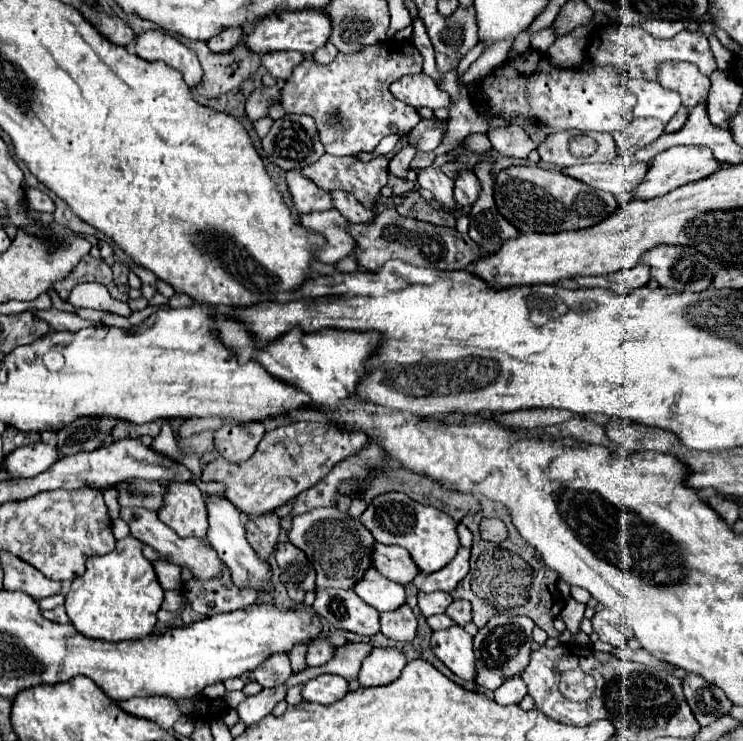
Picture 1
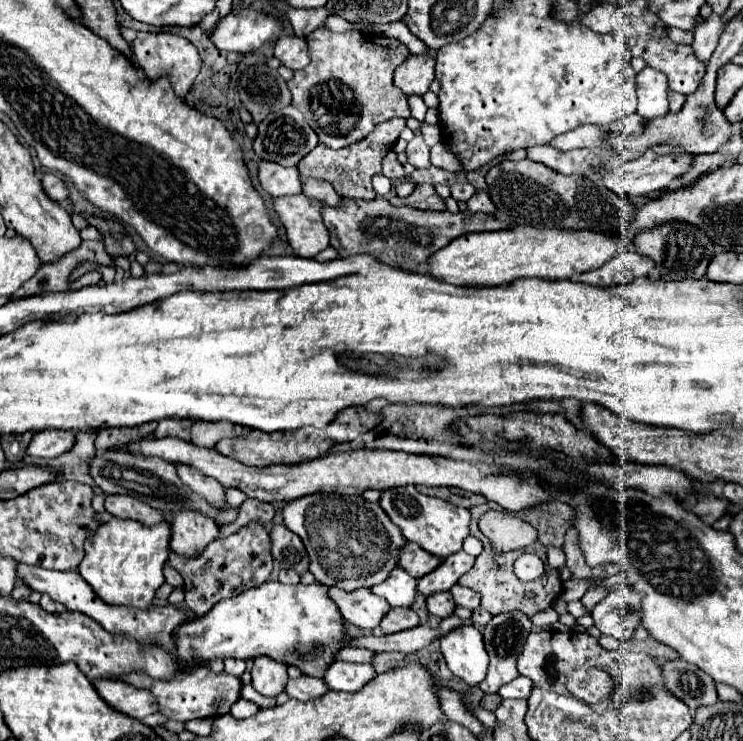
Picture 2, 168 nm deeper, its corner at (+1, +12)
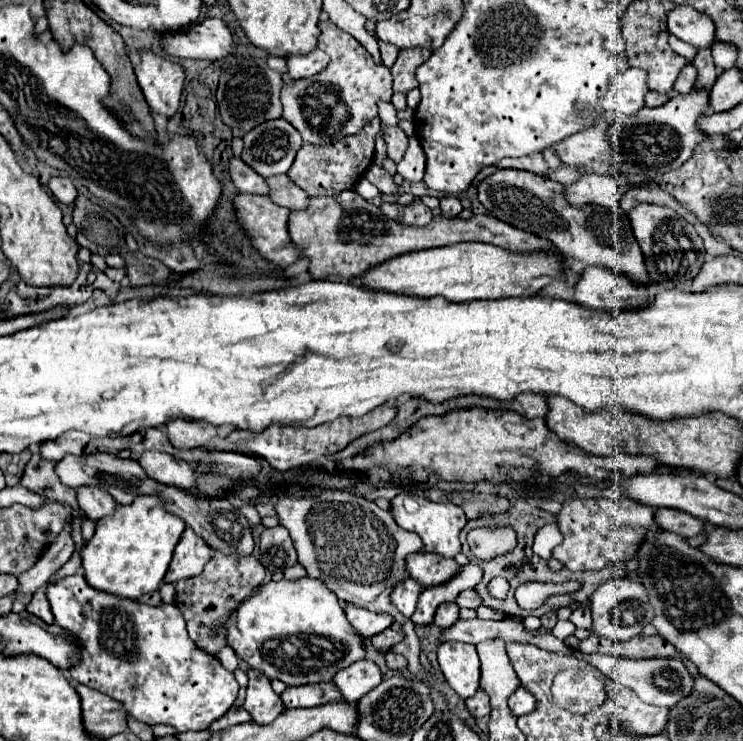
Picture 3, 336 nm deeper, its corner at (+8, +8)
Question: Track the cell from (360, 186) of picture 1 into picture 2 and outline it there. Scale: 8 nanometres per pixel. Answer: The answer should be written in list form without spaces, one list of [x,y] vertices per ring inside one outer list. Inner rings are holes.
[[[393,118],[393,120],[381,122],[367,138],[359,140],[357,144],[345,146],[341,150],[333,150],[333,148],[327,148],[325,144],[319,144],[317,148],[313,148],[313,152],[309,152],[309,156],[303,156],[301,164],[297,164],[297,168],[299,168],[301,176],[329,180],[333,184],[333,188],[337,192],[341,192],[341,196],[345,196],[345,198],[373,200],[377,194],[371,186],[371,178],[381,172],[381,160],[395,146],[403,128],[405,128],[405,118]]]

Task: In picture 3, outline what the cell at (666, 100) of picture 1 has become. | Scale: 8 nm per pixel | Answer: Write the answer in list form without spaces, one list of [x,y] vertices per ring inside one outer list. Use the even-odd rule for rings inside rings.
[[[628,68],[610,80],[606,96],[602,96],[602,112],[612,111],[633,115],[644,106],[644,96],[648,92],[646,72],[640,68]]]

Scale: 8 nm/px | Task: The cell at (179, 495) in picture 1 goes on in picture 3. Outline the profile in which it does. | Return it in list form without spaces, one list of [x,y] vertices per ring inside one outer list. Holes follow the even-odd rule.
[[[186,528],[180,542],[174,548],[174,556],[164,576],[164,582],[176,584],[178,580],[198,576],[212,554],[212,548],[202,538],[198,538],[192,528]]]

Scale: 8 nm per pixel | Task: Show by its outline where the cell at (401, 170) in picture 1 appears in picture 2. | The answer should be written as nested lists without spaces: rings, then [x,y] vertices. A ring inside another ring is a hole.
[[[393,150],[383,158],[383,174],[387,178],[391,178],[391,180],[397,180],[397,178],[403,178],[405,176],[403,164],[397,160],[397,154]]]

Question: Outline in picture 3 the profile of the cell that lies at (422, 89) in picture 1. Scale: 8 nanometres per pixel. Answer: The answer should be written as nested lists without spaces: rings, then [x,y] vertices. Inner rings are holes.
[[[402,48],[398,54],[398,60],[392,66],[392,78],[394,78],[394,92],[410,92],[418,86],[418,80],[414,76],[416,68],[428,60],[430,50],[426,48]]]

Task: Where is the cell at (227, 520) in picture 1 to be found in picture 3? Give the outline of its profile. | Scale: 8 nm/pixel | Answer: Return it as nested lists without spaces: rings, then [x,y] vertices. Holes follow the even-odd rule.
[[[146,450],[138,458],[138,464],[144,468],[146,476],[150,476],[152,480],[160,480],[160,484],[190,488],[196,482],[196,472],[188,462],[160,450]]]

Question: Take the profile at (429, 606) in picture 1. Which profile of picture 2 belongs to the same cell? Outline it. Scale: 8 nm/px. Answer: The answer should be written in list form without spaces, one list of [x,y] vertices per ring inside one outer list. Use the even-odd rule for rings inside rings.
[[[437,592],[433,596],[427,596],[425,602],[427,602],[429,612],[435,614],[435,616],[439,616],[439,618],[451,616],[451,612],[455,608],[455,602],[453,602],[453,598],[451,598],[449,592]]]

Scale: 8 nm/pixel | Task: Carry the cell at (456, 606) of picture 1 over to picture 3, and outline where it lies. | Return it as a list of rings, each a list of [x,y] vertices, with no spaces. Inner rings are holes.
[[[464,590],[464,592],[458,594],[456,604],[458,604],[460,608],[478,608],[478,606],[482,604],[482,600],[478,598],[478,592],[474,592],[474,590]]]

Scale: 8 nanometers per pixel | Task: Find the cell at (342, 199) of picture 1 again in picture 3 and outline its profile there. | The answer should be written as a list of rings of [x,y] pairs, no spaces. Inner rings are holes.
[[[270,176],[266,178],[266,182],[270,184],[268,198],[274,204],[290,210],[308,208],[308,194],[302,188],[298,188],[288,176]]]

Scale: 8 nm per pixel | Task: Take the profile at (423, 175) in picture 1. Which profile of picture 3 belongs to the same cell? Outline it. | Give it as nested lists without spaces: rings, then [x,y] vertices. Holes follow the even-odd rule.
[[[386,126],[382,128],[382,138],[386,142],[386,152],[394,162],[400,162],[402,154],[408,148],[408,138],[398,126]]]

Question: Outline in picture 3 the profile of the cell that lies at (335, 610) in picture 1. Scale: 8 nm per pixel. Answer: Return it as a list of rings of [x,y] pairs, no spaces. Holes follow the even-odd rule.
[[[346,604],[344,610],[346,610],[346,616],[348,616],[348,622],[364,638],[370,638],[370,636],[386,630],[394,622],[388,614],[378,614],[378,612],[362,610],[362,608],[356,608],[356,606],[350,606],[350,604]]]

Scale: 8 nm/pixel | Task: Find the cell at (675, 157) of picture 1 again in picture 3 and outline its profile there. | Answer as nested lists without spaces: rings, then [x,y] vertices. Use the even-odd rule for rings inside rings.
[[[586,174],[578,178],[574,184],[564,186],[564,196],[570,206],[596,204],[604,208],[618,206],[620,198],[628,190],[628,182],[624,176],[598,176]]]

